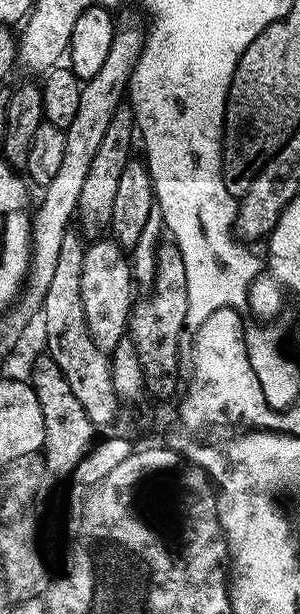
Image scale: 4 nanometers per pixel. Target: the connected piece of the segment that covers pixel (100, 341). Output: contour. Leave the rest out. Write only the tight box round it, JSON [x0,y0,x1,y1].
[80,238,136,353]

